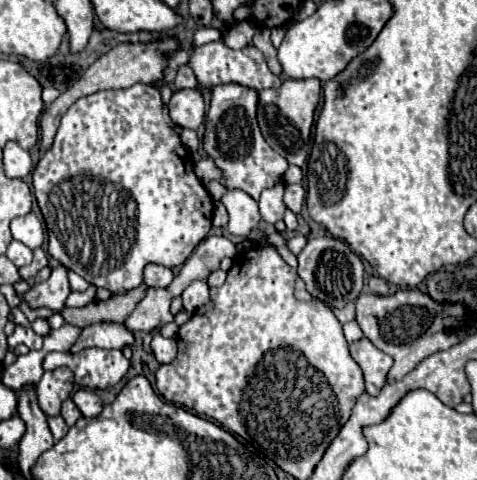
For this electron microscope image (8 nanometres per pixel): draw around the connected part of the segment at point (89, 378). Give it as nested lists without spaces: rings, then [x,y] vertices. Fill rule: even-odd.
[[[98,347],[84,349],[76,355],[48,353],[44,357],[44,371],[52,371],[62,365],[72,369],[76,385],[86,389],[108,389],[126,375],[130,361],[122,355],[122,351]]]

